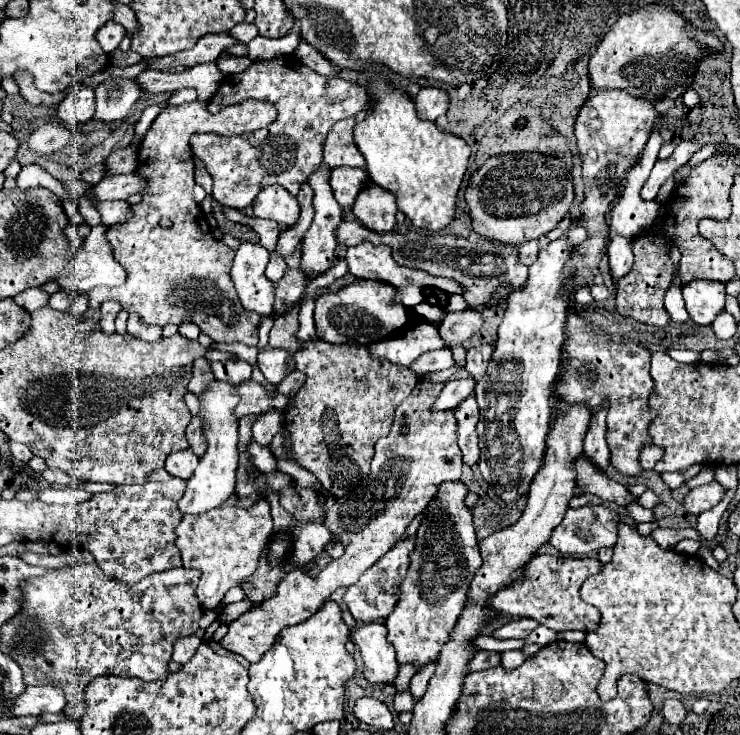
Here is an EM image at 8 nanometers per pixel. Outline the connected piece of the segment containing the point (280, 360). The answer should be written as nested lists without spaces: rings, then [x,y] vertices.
[[[264,316],[260,324],[260,344],[258,344],[258,368],[272,382],[278,384],[288,372],[284,372],[284,362],[288,354],[284,350],[274,350],[268,346],[268,332],[272,328],[272,316]]]

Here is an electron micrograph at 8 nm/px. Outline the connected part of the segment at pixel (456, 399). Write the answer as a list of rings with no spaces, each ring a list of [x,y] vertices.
[[[472,378],[466,380],[452,380],[444,386],[444,390],[440,392],[440,396],[436,398],[436,402],[432,404],[432,412],[444,412],[444,410],[452,410],[456,408],[468,394],[474,392],[474,382]]]

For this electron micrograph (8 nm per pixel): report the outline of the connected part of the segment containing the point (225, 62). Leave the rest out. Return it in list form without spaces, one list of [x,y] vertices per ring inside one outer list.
[[[222,52],[222,54],[218,56],[218,60],[216,60],[216,64],[218,64],[218,68],[222,70],[224,76],[240,72],[242,68],[250,66],[250,62],[252,62],[252,60],[250,60],[248,56],[232,56],[232,54],[228,54],[228,52]]]

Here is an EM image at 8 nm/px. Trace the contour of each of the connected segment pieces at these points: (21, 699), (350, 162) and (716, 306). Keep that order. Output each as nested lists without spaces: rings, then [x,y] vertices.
[[[54,684],[44,686],[28,686],[24,694],[20,694],[12,704],[14,716],[40,716],[44,712],[60,714],[66,708],[64,688]]]
[[[344,118],[338,120],[328,136],[326,136],[326,144],[324,144],[324,162],[330,168],[336,166],[358,166],[364,168],[366,160],[360,154],[354,138],[352,138],[352,126],[356,124],[356,118]]]
[[[692,280],[682,286],[682,294],[686,300],[686,310],[690,318],[698,324],[714,322],[716,314],[724,310],[724,284],[712,280]]]

